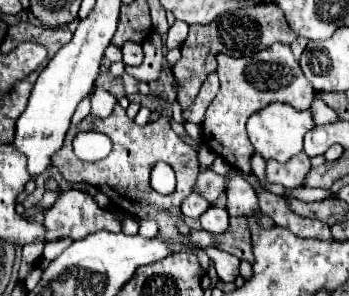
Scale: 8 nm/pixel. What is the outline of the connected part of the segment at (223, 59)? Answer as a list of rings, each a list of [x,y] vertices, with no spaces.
[[[272,44],[250,58],[232,58],[220,54],[216,72],[220,76],[220,92],[206,110],[206,118],[202,122],[202,142],[222,156],[230,166],[242,172],[252,172],[250,156],[254,154],[254,148],[246,136],[246,120],[272,102],[288,102],[296,110],[306,110],[312,104],[314,88],[302,76],[302,70],[288,44]]]

